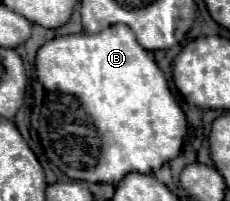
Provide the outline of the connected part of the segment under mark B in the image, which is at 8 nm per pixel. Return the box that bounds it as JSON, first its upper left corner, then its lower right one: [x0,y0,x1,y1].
[31,24,187,184]

